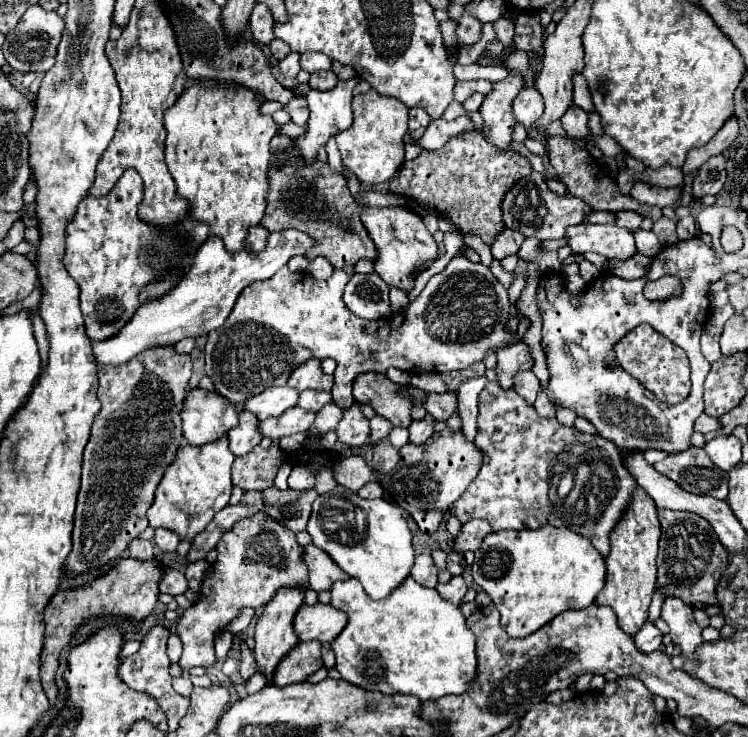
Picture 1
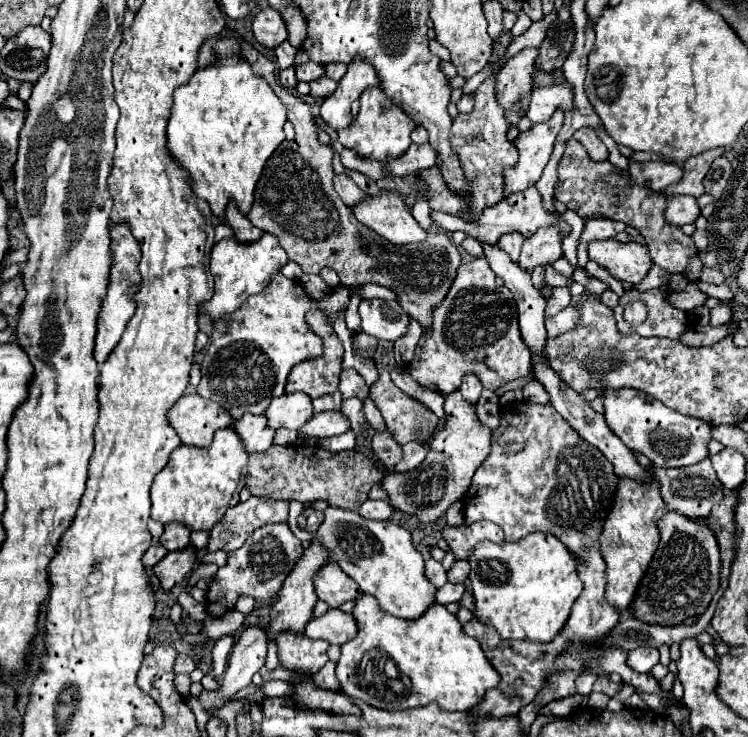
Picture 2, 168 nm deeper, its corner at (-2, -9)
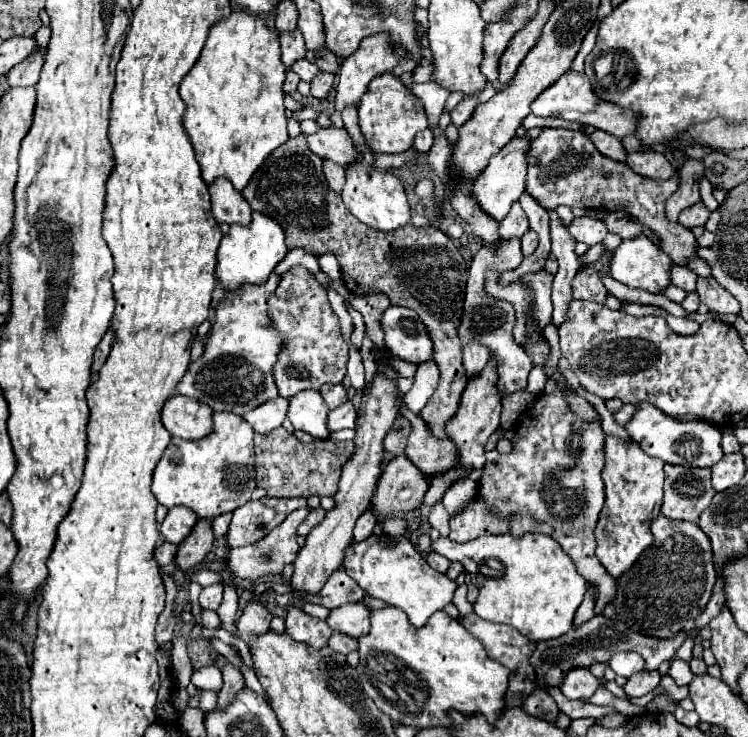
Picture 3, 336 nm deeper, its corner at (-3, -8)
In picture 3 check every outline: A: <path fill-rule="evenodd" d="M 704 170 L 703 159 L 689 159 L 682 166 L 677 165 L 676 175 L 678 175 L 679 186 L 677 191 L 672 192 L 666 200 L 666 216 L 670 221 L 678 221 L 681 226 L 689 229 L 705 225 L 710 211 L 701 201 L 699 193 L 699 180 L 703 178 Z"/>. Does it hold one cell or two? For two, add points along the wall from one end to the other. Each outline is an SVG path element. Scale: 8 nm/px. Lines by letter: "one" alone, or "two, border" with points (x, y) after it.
A: two, border (700, 201), (686, 206), (678, 214), (678, 220)

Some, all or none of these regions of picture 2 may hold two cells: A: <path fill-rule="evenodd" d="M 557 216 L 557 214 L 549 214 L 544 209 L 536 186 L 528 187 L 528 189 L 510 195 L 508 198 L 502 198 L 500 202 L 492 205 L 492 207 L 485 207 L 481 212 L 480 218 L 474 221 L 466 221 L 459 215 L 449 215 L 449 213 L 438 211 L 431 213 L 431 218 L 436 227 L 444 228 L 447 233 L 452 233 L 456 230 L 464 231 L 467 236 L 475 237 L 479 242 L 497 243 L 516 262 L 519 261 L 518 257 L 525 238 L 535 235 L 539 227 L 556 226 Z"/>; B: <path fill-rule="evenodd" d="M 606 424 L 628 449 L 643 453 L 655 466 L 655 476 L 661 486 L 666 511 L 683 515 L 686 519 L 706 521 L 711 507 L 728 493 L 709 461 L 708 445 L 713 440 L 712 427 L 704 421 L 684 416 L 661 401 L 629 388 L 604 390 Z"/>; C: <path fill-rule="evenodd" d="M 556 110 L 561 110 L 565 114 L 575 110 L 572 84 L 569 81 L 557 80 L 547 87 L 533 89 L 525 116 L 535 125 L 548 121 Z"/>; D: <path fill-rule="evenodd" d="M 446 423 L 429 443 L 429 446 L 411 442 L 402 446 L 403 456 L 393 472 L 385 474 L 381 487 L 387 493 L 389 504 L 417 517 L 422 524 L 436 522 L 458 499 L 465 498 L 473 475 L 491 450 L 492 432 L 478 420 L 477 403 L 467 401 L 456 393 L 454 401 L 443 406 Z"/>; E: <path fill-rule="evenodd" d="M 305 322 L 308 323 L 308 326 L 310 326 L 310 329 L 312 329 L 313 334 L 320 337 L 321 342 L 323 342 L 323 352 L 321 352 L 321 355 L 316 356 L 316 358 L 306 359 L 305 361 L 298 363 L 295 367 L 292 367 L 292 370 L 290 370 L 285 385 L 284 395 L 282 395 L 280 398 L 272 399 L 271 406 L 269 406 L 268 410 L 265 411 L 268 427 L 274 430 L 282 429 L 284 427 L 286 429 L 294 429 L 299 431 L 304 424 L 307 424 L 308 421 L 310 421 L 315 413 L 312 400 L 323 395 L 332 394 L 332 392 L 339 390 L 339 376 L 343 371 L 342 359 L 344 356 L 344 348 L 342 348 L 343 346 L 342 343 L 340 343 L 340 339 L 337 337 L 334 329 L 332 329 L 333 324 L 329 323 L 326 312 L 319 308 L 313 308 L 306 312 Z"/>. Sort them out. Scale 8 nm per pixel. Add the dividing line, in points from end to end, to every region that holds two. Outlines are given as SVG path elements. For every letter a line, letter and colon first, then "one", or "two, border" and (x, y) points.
A: two, border (525, 237), (519, 231), (512, 230), (504, 233), (497, 242)
B: two, border (708, 458), (686, 466), (659, 466), (655, 468)
C: one
D: two, border (429, 446), (425, 457), (414, 469), (393, 472)
E: two, border (284, 392), (302, 390), (313, 399)

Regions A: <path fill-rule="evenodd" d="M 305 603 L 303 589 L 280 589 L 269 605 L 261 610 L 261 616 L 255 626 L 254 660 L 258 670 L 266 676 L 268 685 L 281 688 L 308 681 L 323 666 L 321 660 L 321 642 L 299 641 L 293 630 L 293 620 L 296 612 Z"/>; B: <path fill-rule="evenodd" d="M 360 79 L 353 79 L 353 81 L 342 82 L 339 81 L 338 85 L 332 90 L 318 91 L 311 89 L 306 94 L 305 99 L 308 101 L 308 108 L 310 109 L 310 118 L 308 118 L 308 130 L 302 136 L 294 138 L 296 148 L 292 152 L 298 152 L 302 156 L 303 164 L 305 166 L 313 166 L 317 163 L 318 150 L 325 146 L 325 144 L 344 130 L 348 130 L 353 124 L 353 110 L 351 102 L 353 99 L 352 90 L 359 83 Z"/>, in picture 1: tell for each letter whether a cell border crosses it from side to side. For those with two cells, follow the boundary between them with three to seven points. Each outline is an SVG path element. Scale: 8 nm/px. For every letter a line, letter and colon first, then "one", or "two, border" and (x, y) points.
A: two, border (298, 640), (274, 670), (273, 684)
B: one

